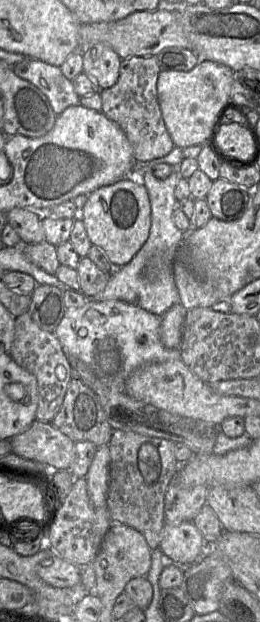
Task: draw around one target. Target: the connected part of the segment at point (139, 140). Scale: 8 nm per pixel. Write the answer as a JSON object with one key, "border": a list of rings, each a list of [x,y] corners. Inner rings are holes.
{"border":[[[132,56],[121,60],[115,85],[100,91],[101,112],[117,124],[130,142],[138,163],[147,163],[168,155],[175,145],[167,131],[157,97],[160,67],[155,56]]]}

